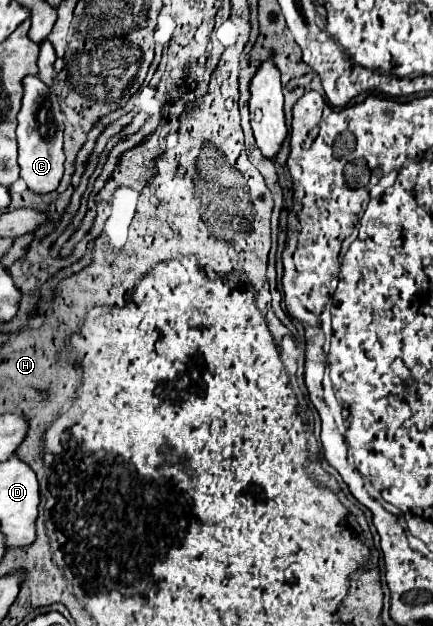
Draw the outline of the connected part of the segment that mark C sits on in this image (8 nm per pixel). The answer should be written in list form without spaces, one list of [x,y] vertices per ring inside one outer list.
[[[26,75],[16,135],[18,135],[20,177],[28,183],[28,189],[36,193],[48,193],[58,187],[64,173],[62,131],[64,131],[64,115],[60,111],[58,97],[52,93],[52,89],[46,83],[40,81],[38,75]]]

